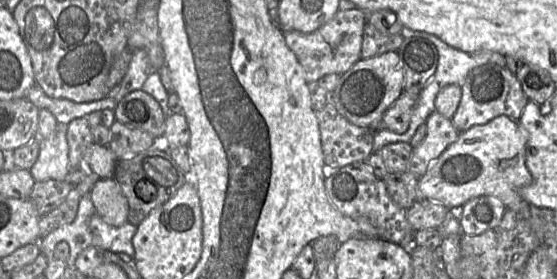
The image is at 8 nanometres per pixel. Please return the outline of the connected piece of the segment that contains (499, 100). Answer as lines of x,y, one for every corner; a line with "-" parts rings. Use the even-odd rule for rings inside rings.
488,63
471,70
462,86
462,97
452,123
460,133
474,125
483,125
497,116
505,115
515,121
520,120
528,103
528,98
516,75
507,66

